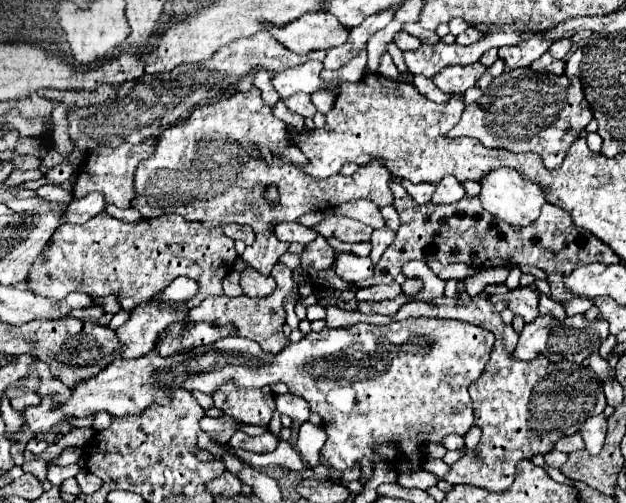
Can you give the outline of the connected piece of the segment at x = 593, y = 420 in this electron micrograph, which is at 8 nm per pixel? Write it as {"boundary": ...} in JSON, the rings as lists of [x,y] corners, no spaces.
{"boundary":[[[604,415],[598,417],[590,417],[582,427],[580,427],[580,435],[584,437],[586,449],[588,453],[596,455],[602,451],[605,437],[607,433],[607,418]]]}

